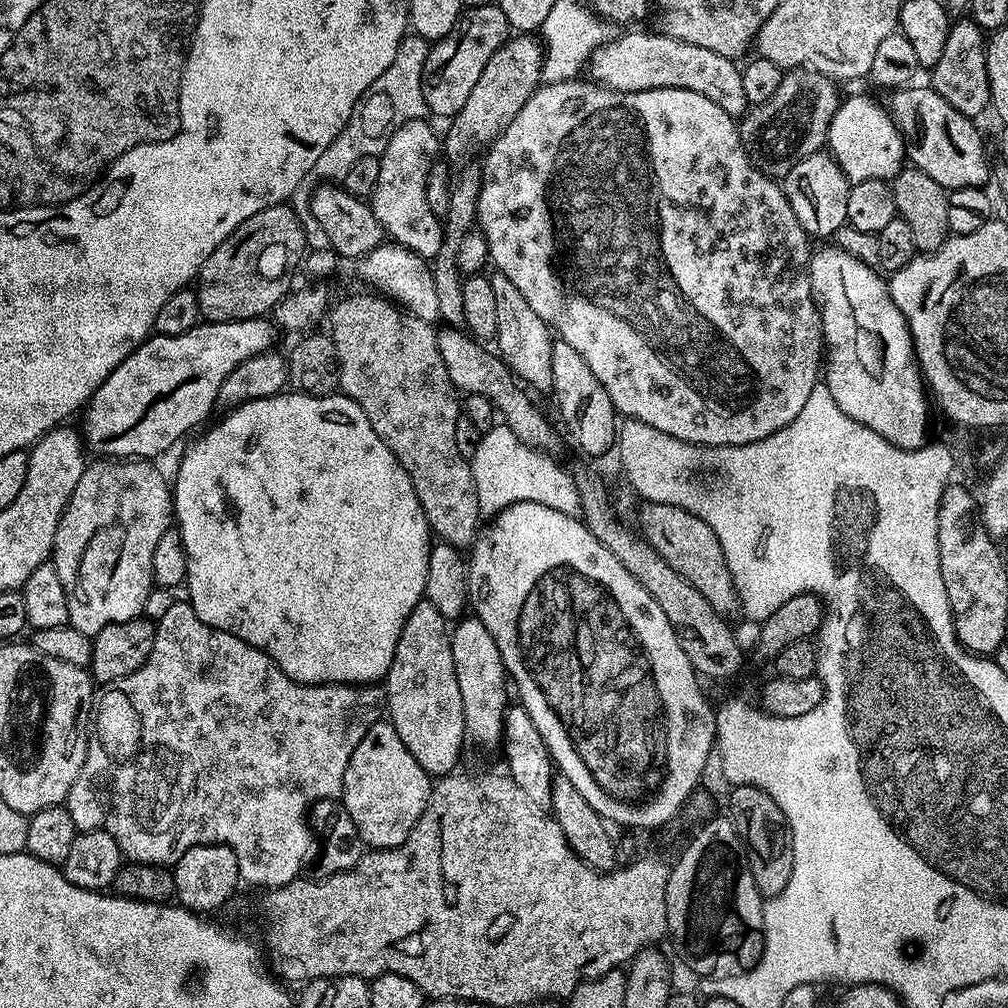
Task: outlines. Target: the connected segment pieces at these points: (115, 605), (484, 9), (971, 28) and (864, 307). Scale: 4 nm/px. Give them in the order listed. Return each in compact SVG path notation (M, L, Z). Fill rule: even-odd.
M100 458L95 461L97 464L89 463L84 469L82 478L78 478L78 486L74 486L74 494L70 494L70 502L66 506L66 510L62 514L62 522L58 522L58 534L54 538L54 546L52 547L52 555L50 562L58 570L58 578L62 578L62 590L66 590L66 602L68 603L68 623L73 624L78 630L82 630L82 634L94 637L98 634L98 630L102 630L102 626L110 626L114 622L126 622L127 620L135 620L143 613L146 606L146 598L152 593L154 587L152 583L152 563L154 562L154 546L158 546L158 538L162 538L162 534L166 534L168 528L173 527L174 513L172 511L172 489L169 481L164 481L164 476L155 468L153 461L148 458Z
M499 3L463 9L453 31L429 47L426 66L422 70L422 94L433 117L453 118L459 114L466 106L466 98L470 98L470 90L474 90L482 70L486 70L486 62L490 62L492 55L509 36L506 14L502 14Z
M963 18L951 25L948 29L946 47L942 49L942 58L930 69L930 86L950 106L954 106L956 112L961 112L973 118L979 118L985 111L989 111L992 99L990 98L990 82L986 74L986 33L983 28L977 26L970 18Z
M837 246L820 249L817 247L812 253L811 260L808 261L808 273L810 274L812 301L816 303L816 309L820 315L822 330L824 331L826 367L822 372L822 380L823 383L828 385L830 394L834 394L834 402L840 407L842 414L854 418L854 422L862 422L862 426L866 426L878 434L882 434L882 438L886 438L894 446L898 446L899 448L922 447L922 445L924 445L929 439L928 404L930 408L930 400L926 395L926 385L920 375L920 366L916 362L916 347L912 344L912 332L908 329L908 323L906 322L904 315L898 310L898 306L894 306L892 295L888 293L888 286L885 277L881 275L873 265L864 264L858 258L852 257L846 251Z

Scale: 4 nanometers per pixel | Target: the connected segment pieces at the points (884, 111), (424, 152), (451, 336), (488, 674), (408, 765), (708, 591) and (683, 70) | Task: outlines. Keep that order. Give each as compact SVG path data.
M868 96L841 99L840 109L830 122L826 148L852 184L867 180L891 181L906 164L904 135L892 121L887 107L883 103L875 104Z
M427 119L411 120L406 122L406 126L402 126L397 130L394 138L390 138L386 150L379 157L381 170L379 171L378 182L373 188L370 203L372 205L372 213L376 215L385 233L395 243L409 248L410 251L416 252L422 257L433 258L438 254L443 244L444 226L442 220L435 217L430 212L430 207L427 206L426 186L428 173L438 156L436 151L438 153L441 151L442 144L438 136L436 140L436 132L428 123Z
M441 327L436 341L438 350L442 354L442 362L446 366L446 374L450 374L453 388L464 394L482 394L492 401L499 415L500 412L504 415L501 416L502 423L510 430L514 430L514 434L518 434L522 442L526 442L531 448L539 448L542 452L556 454L560 448L559 434L552 429L551 422L540 413L535 402L523 392L525 389L495 351L487 352L484 349L487 347L481 341L459 327Z
M474 614L455 621L451 629L454 674L458 674L458 690L462 694L462 714L467 737L484 748L501 747L504 738L504 712L510 707L510 677L504 671L502 654L494 643L490 630Z
M384 718L366 730L366 738L354 746L350 762L346 762L346 778L339 799L344 811L354 818L362 842L372 850L397 848L410 838L410 830L422 818L432 793L434 780L406 750L398 730Z
M651 502L642 504L639 531L647 544L658 550L658 554L666 558L670 567L682 574L682 578L686 578L686 582L690 582L690 586L694 586L694 590L698 590L698 594L702 594L702 598L706 598L706 602L710 602L716 612L729 614L728 612L734 611L735 608L737 611L736 587L726 558L722 554L718 534L714 534L714 530L710 530L710 526L702 522L702 518L690 514L690 510L682 510L682 506Z
M628 30L625 36L617 35L615 39L606 42L604 45L598 46L594 50L591 57L586 63L586 71L588 70L587 79L594 84L601 84L603 88L612 88L615 92L641 92L642 90L654 90L655 88L685 88L686 90L694 90L694 94L702 94L702 98L710 98L710 102L714 102L718 106L722 106L722 110L726 110L726 114L730 114L733 118L740 118L749 111L750 105L746 98L745 92L742 90L742 74L738 67L737 61L730 56L722 54L714 54L714 50L705 50L703 46L690 46L690 42L682 42L678 38L670 38L663 36L660 32L649 30L649 32L636 32L640 30Z

